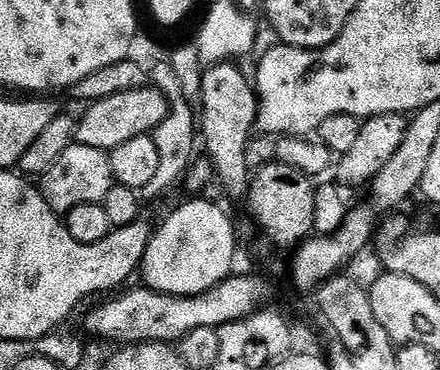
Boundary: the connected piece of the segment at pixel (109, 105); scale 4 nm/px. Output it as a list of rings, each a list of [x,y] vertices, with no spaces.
[[[154,86],[138,88],[137,90],[125,90],[121,94],[113,94],[113,98],[101,98],[101,102],[86,105],[85,111],[87,113],[81,118],[78,117],[75,126],[75,140],[85,146],[93,146],[104,150],[116,148],[121,146],[121,142],[129,142],[129,138],[137,138],[153,133],[166,120],[168,107],[166,97]]]

